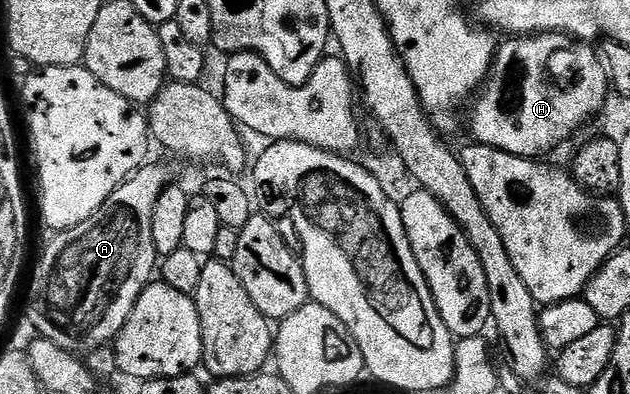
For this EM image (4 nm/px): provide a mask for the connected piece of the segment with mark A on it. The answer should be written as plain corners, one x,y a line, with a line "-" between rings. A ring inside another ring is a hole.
151,165
140,166
115,189
105,204
101,204
101,208
97,208
97,212
93,212
93,216
89,216
89,220
58,231
31,270
31,283
27,286
27,318
38,337
49,340
69,354
85,356
91,350
114,343
133,312
135,301
152,281
151,273
154,270
156,273
157,255
151,239
153,204
169,184
169,178
165,167

